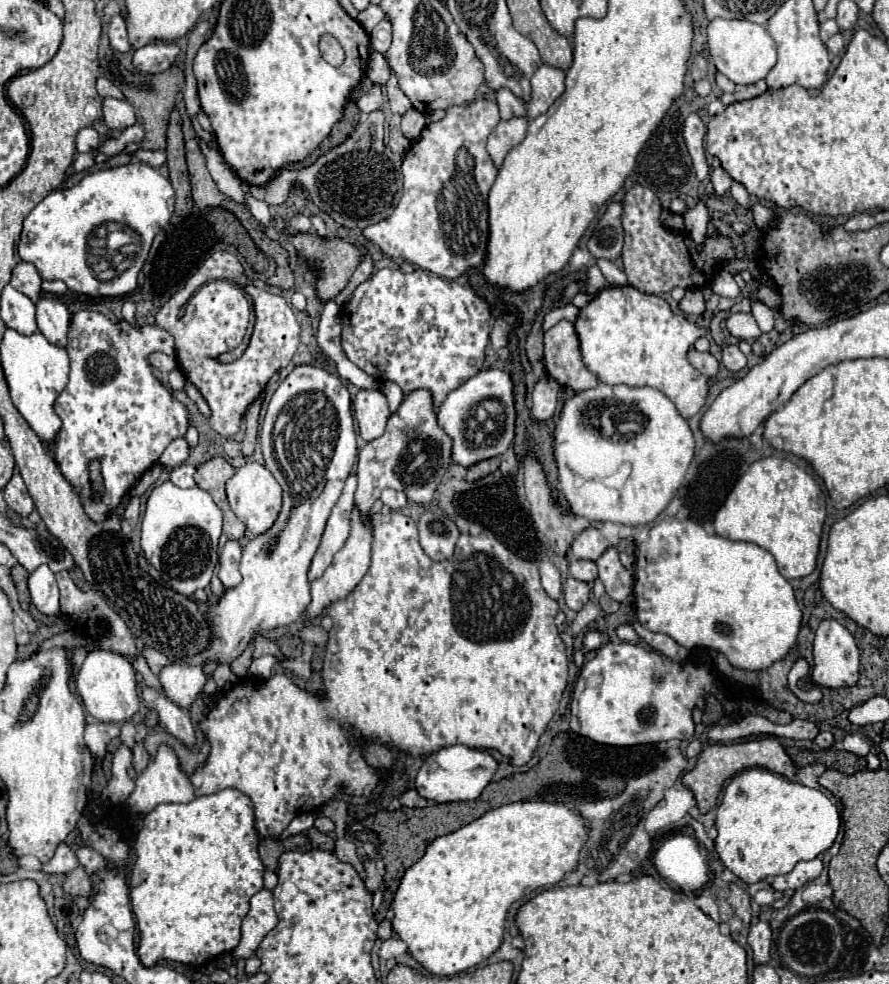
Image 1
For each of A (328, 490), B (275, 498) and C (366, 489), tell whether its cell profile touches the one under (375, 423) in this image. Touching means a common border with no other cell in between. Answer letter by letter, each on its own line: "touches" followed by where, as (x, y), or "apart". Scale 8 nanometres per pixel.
A: touches (352, 415)
B: apart
C: touches (383, 432)

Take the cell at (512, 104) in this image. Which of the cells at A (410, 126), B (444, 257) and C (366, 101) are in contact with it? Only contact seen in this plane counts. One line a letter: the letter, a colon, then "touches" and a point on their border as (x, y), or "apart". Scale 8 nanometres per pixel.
A: apart
B: touches (497, 106)
C: apart

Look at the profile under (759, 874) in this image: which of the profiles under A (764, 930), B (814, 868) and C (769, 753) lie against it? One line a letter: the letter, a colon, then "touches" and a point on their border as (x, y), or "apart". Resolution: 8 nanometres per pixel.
A: apart
B: touches (793, 867)
C: touches (765, 769)

